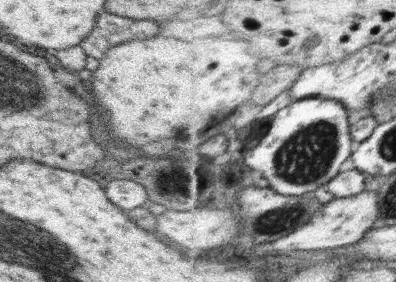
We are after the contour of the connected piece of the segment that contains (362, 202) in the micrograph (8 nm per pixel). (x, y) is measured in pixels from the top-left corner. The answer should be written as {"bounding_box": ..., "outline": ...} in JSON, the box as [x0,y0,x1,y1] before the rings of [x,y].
{"bounding_box":[272,190,380,254],"outline":[[[377,190],[362,192],[357,196],[334,198],[318,210],[303,226],[292,234],[284,236],[272,243],[273,249],[281,254],[294,254],[307,250],[329,250],[342,248],[360,242],[373,229],[380,215]]]}

